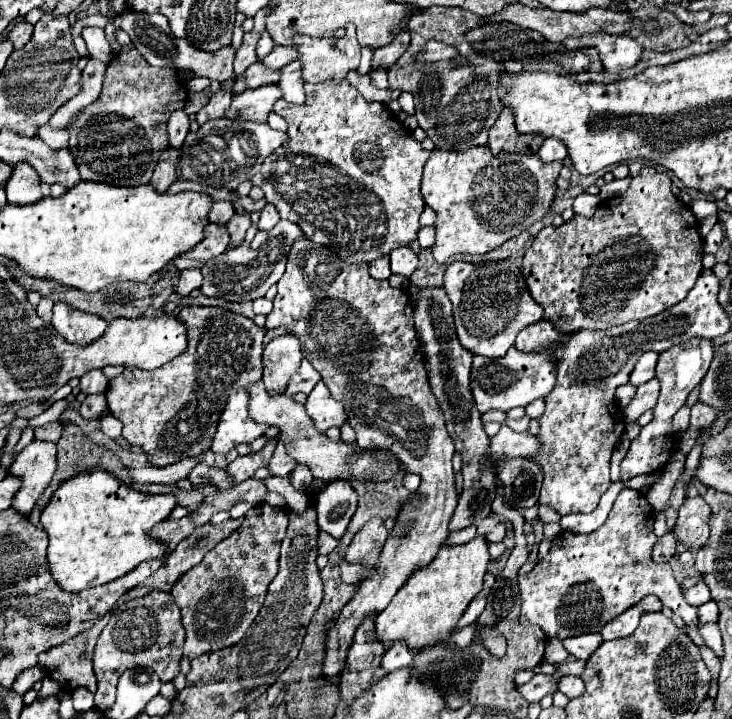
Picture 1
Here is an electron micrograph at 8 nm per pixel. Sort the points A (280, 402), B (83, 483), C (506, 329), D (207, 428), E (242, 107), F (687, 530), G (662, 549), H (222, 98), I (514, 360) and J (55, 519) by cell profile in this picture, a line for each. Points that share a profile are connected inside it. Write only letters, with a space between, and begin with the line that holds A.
A
B J
C
D
E
F
G
H
I

